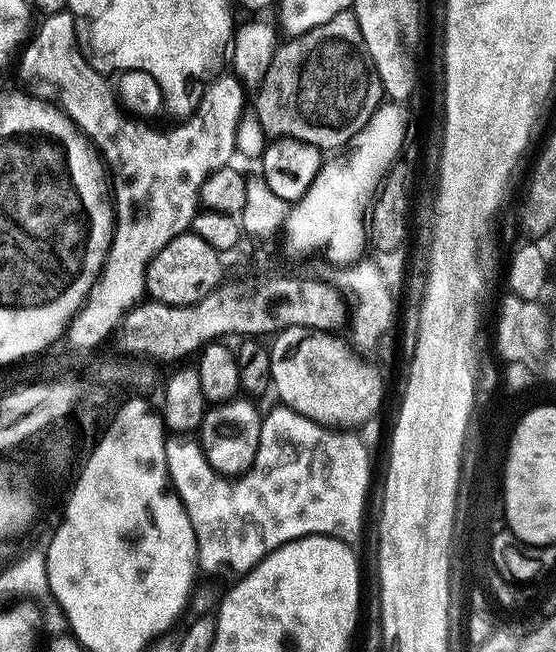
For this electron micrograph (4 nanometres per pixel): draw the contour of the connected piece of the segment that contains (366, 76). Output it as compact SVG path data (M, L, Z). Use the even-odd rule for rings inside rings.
M349 10L334 14L330 22L322 22L322 26L314 26L314 30L285 41L285 44L283 41L277 47L274 62L270 62L270 70L266 70L266 78L262 78L258 86L257 92L260 93L256 96L254 114L265 137L304 142L320 149L324 154L347 149L358 130L362 130L362 126L370 122L370 118L385 99L378 70L370 68L370 50L366 50L366 42L362 38L355 12Z

